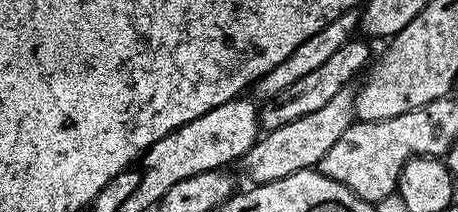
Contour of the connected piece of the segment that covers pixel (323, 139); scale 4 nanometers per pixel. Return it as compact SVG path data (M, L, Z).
M353 88L342 89L325 107L312 111L312 115L300 115L300 119L292 119L292 123L284 123L284 127L263 132L258 142L240 160L241 167L250 172L251 182L263 185L284 179L296 171L318 166L324 154L336 144L336 139L340 139L340 135L344 135L344 131L348 131L348 127L354 124L354 95Z

